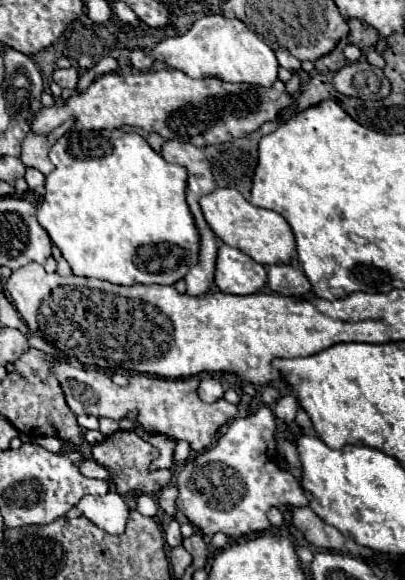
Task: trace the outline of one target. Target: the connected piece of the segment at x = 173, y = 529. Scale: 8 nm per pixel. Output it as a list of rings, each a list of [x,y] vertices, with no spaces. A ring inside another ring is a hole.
[[[175,519],[169,523],[169,527],[167,527],[167,531],[165,531],[165,539],[167,539],[167,543],[169,543],[171,547],[181,545],[183,537],[181,537],[181,531],[179,531],[179,523],[177,523]]]

